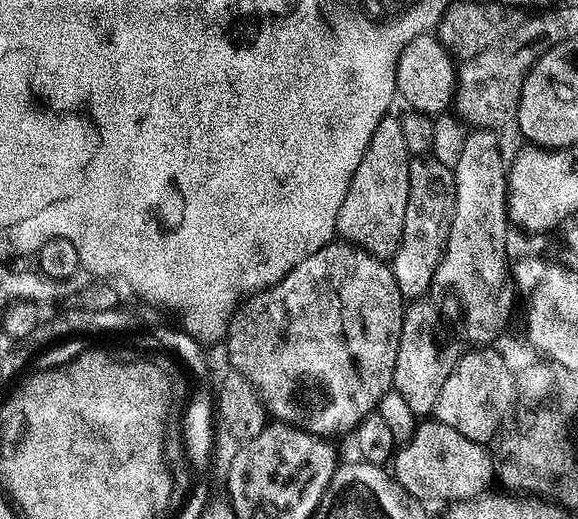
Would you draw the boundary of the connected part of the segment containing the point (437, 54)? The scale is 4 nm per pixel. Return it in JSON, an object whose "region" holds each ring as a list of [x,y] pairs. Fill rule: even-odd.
{"region":[[[436,33],[415,36],[397,61],[397,93],[410,111],[428,116],[444,115],[454,105],[457,93],[458,63]]]}

